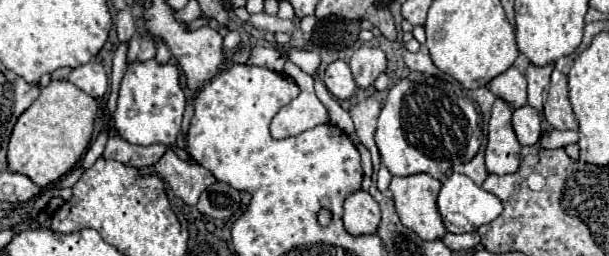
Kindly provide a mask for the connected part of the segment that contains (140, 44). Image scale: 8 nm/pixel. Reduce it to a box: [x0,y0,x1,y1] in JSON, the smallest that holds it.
[127,35,155,61]

